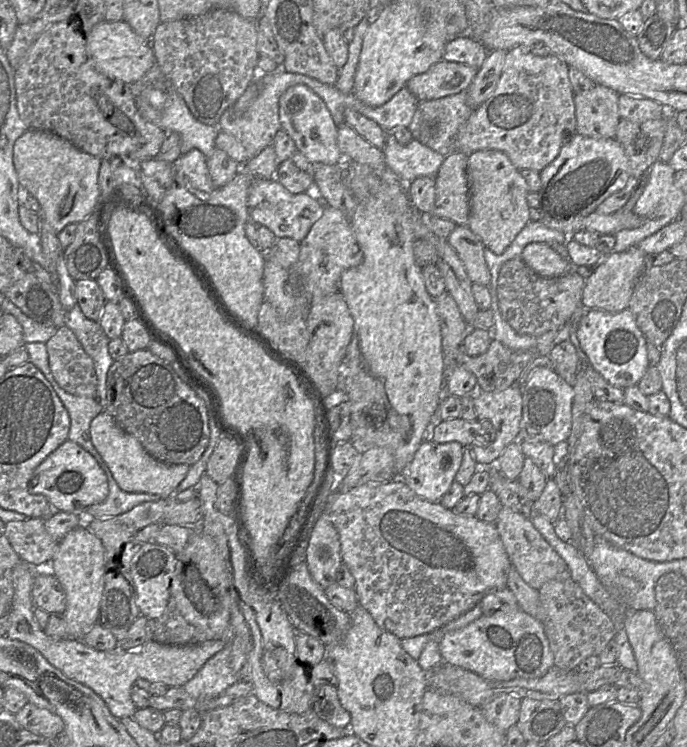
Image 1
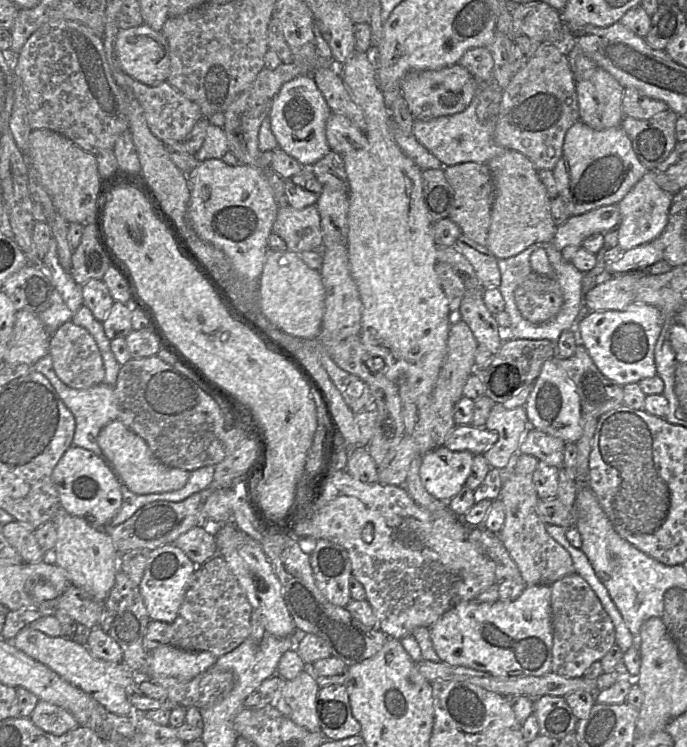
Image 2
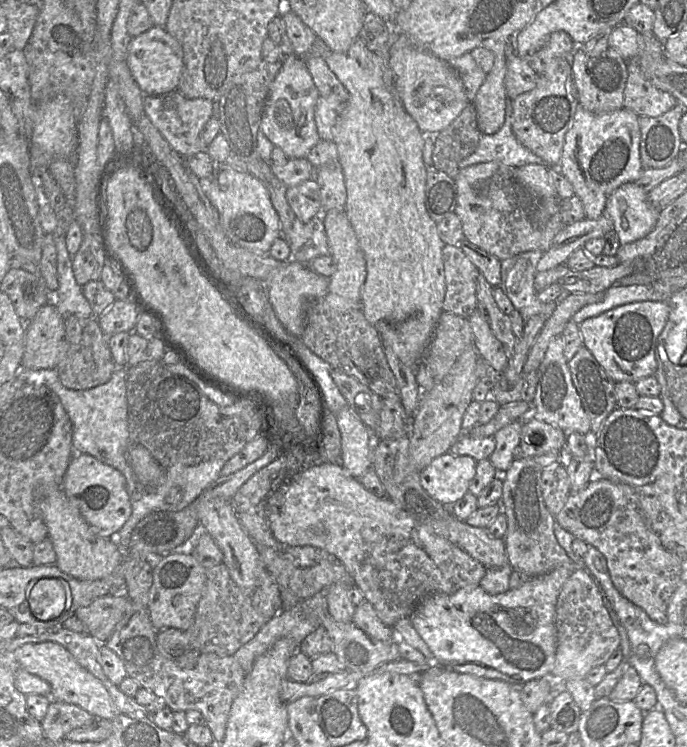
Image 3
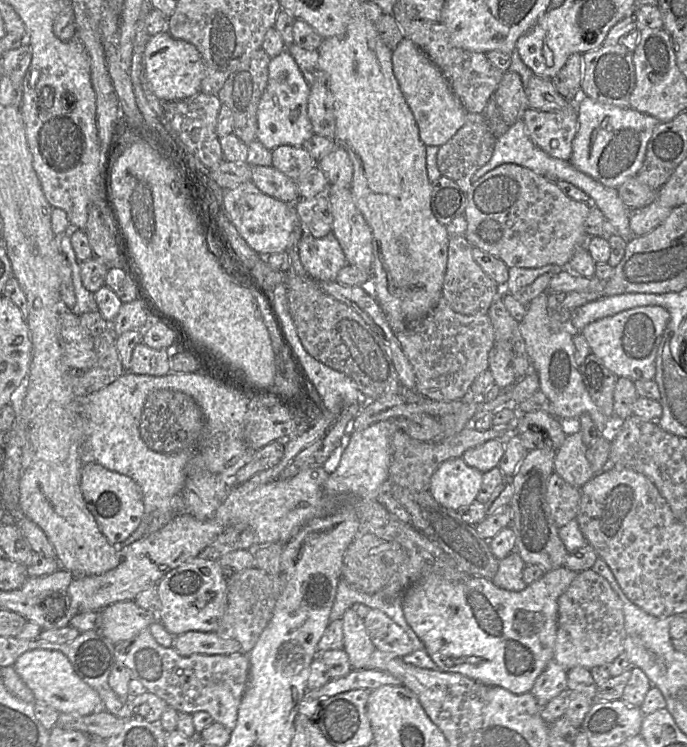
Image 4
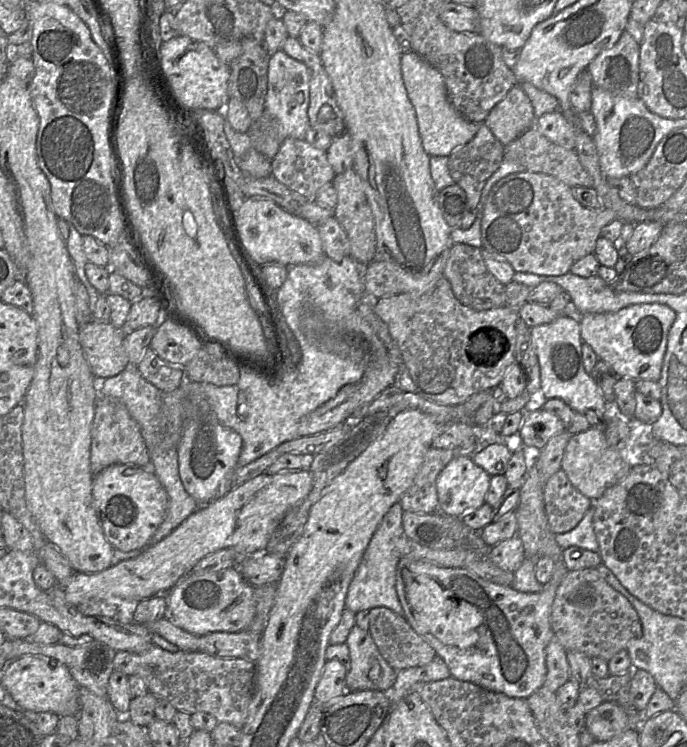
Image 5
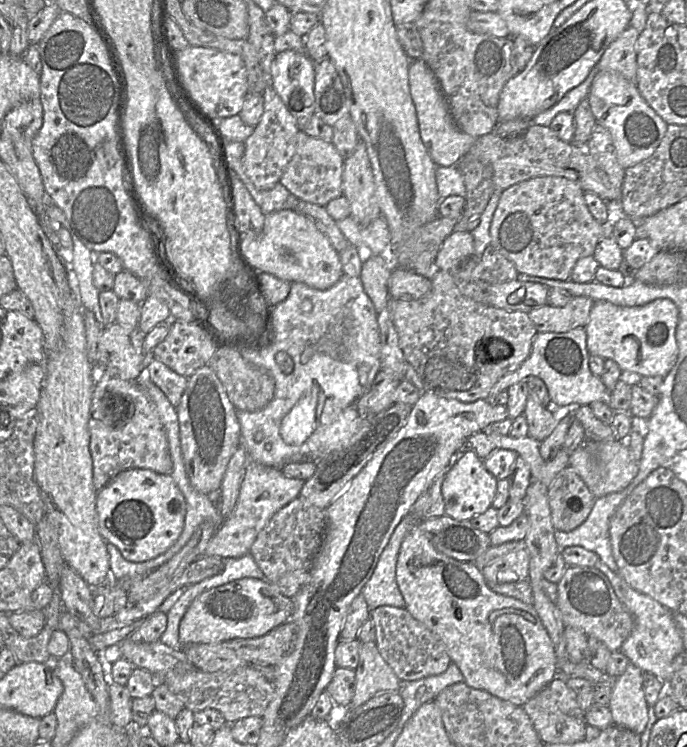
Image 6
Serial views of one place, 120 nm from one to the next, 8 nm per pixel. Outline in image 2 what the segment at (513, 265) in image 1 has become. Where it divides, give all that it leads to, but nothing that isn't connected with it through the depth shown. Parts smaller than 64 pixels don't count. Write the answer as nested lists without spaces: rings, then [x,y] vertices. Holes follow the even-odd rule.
[[[531,272],[517,286],[514,298],[521,316],[533,324],[553,319],[563,305],[563,293],[555,279]]]

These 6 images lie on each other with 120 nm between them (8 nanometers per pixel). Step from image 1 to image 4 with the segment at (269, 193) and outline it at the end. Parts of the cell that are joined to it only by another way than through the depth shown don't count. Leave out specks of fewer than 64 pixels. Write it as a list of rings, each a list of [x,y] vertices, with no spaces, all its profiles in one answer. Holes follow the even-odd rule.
[[[304,230],[299,241],[299,257],[308,275],[315,281],[336,281],[338,272],[347,263],[333,232],[315,238]]]

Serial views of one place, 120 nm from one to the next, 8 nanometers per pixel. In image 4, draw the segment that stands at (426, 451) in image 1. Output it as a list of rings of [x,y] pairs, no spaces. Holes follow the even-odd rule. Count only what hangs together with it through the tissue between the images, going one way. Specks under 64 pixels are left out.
[[[451,458],[442,462],[430,479],[429,493],[440,505],[457,511],[476,500],[482,485],[483,473],[469,466],[462,458]]]

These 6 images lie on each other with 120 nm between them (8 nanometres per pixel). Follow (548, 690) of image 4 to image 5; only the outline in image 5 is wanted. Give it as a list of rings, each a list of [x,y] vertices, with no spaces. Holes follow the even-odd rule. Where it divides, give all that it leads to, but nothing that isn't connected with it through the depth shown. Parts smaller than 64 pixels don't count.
[[[553,637],[546,648],[546,679],[543,687],[556,692],[570,678],[567,652]]]

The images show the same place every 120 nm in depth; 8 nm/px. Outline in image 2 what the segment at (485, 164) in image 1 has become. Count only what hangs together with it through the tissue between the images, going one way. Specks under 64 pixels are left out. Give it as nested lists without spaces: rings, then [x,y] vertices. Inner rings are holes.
[[[506,150],[487,166],[494,184],[494,202],[486,248],[497,259],[515,256],[537,242],[552,242],[557,226],[550,209],[551,198],[533,163],[522,153]]]

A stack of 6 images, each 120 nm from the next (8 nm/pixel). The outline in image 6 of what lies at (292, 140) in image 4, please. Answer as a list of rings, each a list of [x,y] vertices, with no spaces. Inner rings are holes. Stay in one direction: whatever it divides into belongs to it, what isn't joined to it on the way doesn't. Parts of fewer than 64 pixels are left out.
[[[284,50],[271,64],[272,85],[301,127],[315,110],[314,62],[306,53]]]

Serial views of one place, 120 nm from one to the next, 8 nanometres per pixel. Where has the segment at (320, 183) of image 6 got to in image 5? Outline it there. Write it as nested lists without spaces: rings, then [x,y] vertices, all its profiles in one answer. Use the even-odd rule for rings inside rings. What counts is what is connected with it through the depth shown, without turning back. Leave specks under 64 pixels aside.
[[[285,139],[271,164],[272,175],[276,180],[309,200],[314,200],[318,191],[336,176],[326,151],[313,147],[305,139]]]

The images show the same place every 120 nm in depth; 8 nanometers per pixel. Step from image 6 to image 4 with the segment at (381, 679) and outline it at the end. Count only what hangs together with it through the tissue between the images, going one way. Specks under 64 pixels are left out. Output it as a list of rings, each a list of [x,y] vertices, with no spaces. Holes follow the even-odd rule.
[[[352,608],[346,610],[343,621],[343,649],[348,655],[352,670],[366,669],[370,655],[376,649],[364,621]]]

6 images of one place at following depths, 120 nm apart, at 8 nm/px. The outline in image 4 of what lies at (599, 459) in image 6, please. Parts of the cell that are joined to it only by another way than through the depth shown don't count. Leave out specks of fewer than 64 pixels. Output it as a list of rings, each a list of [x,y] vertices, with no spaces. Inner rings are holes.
[[[561,421],[566,427],[567,436],[556,452],[554,472],[571,486],[580,489],[595,476],[595,473],[586,457],[587,446],[583,442],[579,421]],[[569,426],[573,426],[574,431],[570,432]]]

